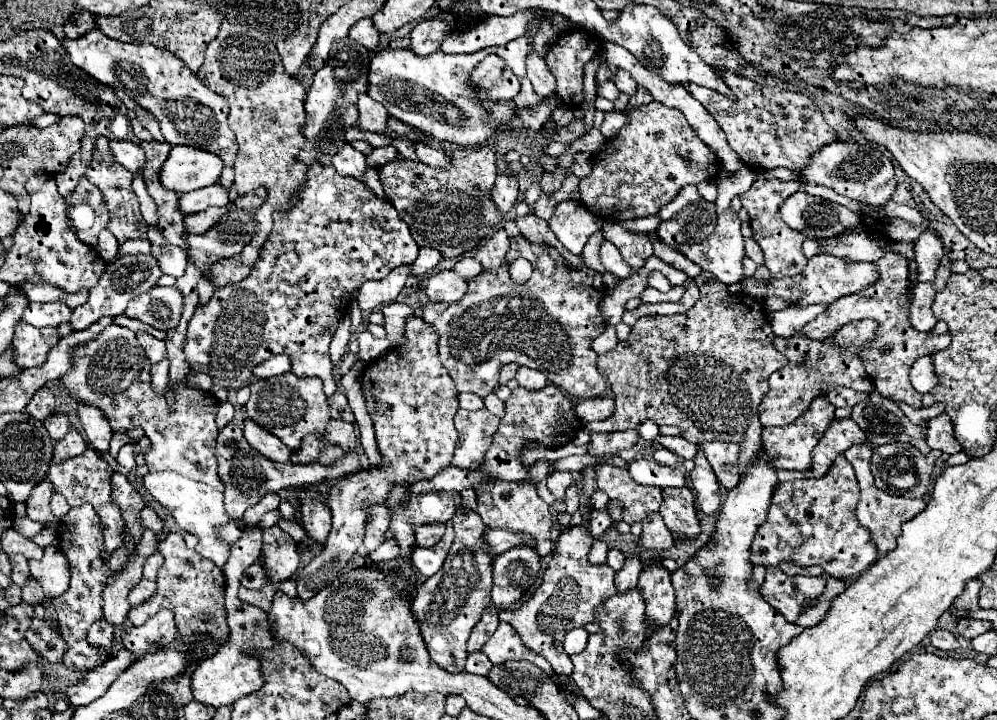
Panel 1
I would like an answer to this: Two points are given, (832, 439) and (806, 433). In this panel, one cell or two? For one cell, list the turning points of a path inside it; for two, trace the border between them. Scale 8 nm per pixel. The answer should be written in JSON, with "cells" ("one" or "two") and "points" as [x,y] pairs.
{"cells":"two","points":[[779,472],[780,469],[803,471],[811,468],[813,448],[819,443],[827,428],[830,428],[831,424],[836,420]]}

